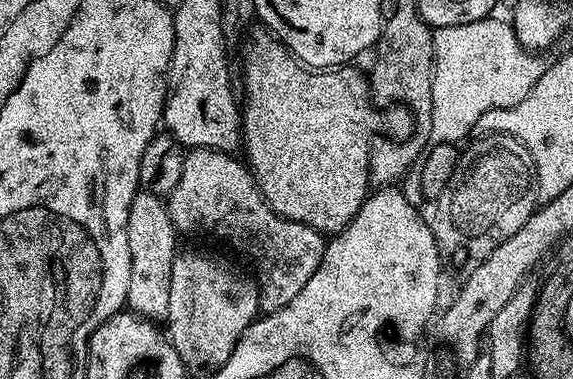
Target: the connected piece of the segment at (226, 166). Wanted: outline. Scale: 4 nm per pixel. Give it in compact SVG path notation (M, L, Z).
M191 148L183 155L182 161L184 171L180 174L180 182L176 182L176 190L172 190L168 197L170 217L175 229L179 233L203 232L204 235L243 252L254 267L253 275L258 285L258 307L263 313L278 312L284 306L288 306L288 302L292 302L292 298L296 298L296 294L304 290L308 278L316 274L324 258L327 237L312 230L312 226L304 226L295 220L283 220L277 216L270 209L270 203L262 197L254 173L237 155L217 152L215 148Z

